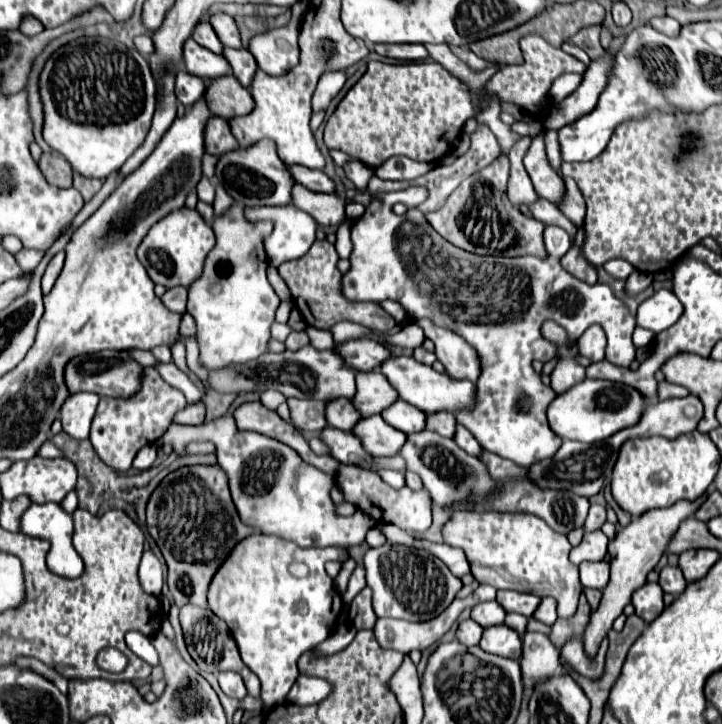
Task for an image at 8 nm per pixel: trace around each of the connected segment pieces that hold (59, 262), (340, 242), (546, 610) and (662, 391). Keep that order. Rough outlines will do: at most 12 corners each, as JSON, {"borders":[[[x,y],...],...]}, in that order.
{"borders":[[[65,251],[49,261],[43,279],[43,295],[53,289],[65,261]],[[349,223],[337,229],[335,249],[341,259],[351,255]],[[543,597],[533,619],[553,625],[557,619],[557,601]],[[667,381],[657,385],[659,400],[689,395],[685,387]]]}

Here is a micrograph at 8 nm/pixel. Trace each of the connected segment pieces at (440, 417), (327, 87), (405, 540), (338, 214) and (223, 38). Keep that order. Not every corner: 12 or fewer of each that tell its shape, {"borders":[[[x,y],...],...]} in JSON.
{"borders":[[[451,411],[427,413],[425,425],[453,437],[457,421]],[[345,71],[325,73],[319,79],[313,113],[325,111],[345,85]],[[379,525],[389,543],[415,545],[415,537],[397,525]],[[293,185],[291,203],[317,225],[345,221],[345,203],[331,193]],[[225,13],[209,17],[225,47],[241,47],[239,29]]]}

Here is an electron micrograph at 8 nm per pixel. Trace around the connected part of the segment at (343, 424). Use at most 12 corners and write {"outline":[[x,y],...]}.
{"outline":[[345,397],[325,403],[325,421],[351,431],[361,419]]}

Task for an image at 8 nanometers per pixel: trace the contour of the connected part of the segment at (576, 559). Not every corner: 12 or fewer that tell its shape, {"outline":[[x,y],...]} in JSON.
{"outline":[[601,529],[585,531],[583,541],[571,549],[575,565],[601,561],[609,539]]}

